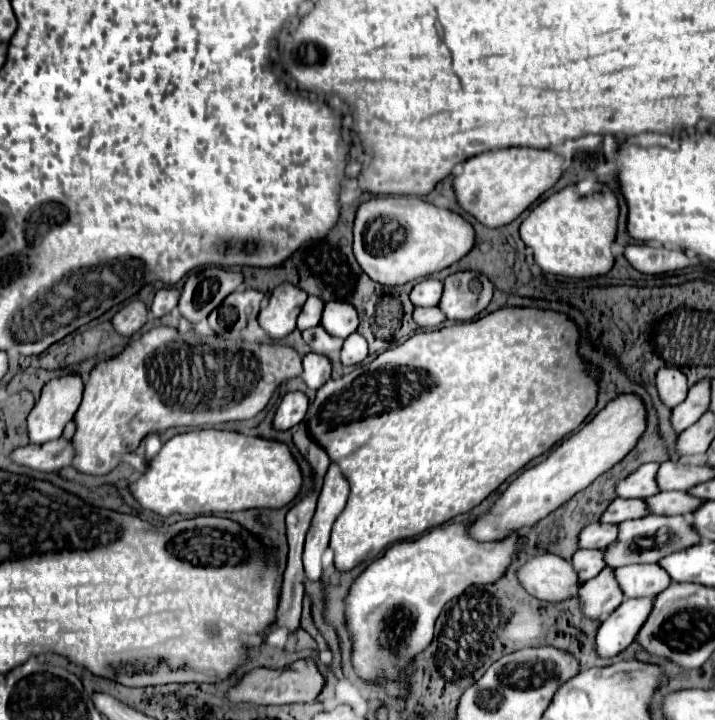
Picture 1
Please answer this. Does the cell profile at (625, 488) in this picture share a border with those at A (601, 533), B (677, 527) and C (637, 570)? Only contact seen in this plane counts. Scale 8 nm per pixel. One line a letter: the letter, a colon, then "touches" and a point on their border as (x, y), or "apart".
A: apart
B: apart
C: apart

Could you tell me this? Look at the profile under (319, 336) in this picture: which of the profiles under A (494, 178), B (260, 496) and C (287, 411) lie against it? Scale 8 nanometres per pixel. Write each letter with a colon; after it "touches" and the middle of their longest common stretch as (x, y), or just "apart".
A: apart
B: apart
C: apart

